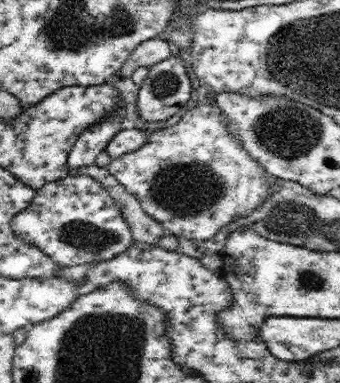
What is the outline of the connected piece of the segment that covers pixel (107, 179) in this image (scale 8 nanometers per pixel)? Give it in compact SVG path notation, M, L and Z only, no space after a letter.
M96 164L68 170L69 174L83 173L97 179L107 189L107 192L120 206L123 218L128 222L134 241L157 244L159 237L167 234L162 224L149 216L143 210L137 197L129 194L127 189L108 171L108 167L101 168Z

